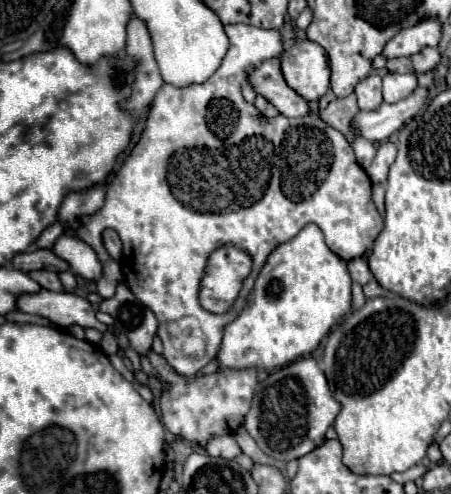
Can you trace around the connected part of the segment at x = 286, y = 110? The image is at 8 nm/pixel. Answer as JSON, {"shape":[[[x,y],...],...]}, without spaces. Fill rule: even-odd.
{"shape":[[[268,59],[252,71],[248,81],[254,85],[256,93],[264,95],[282,115],[286,117],[306,117],[310,113],[310,103],[294,93],[282,77],[280,59]]]}

